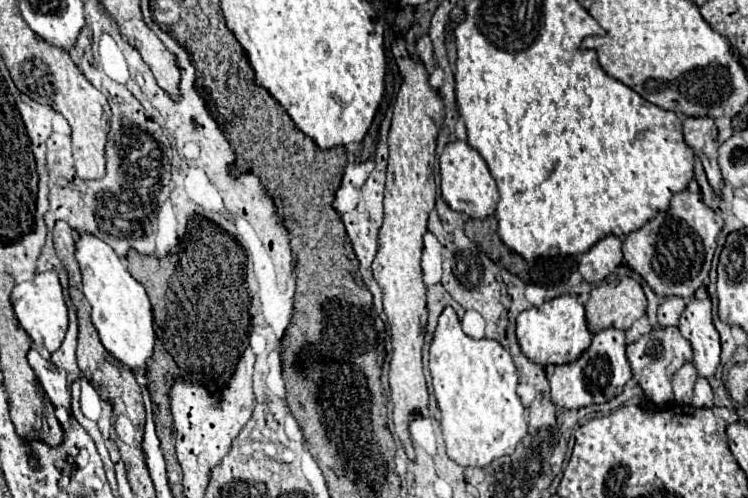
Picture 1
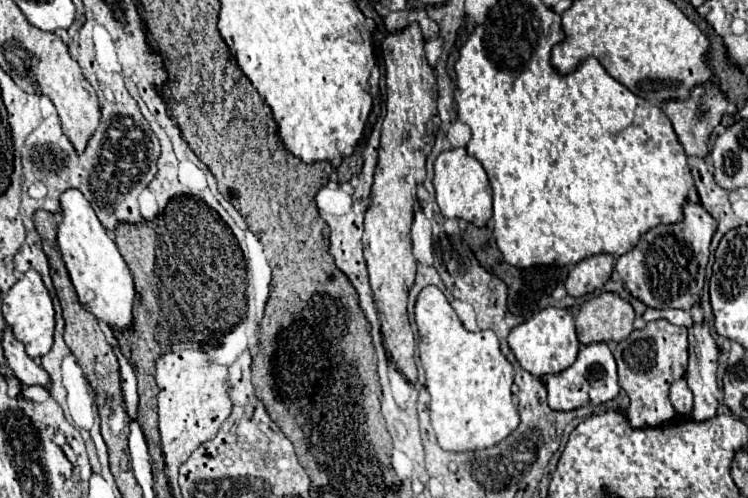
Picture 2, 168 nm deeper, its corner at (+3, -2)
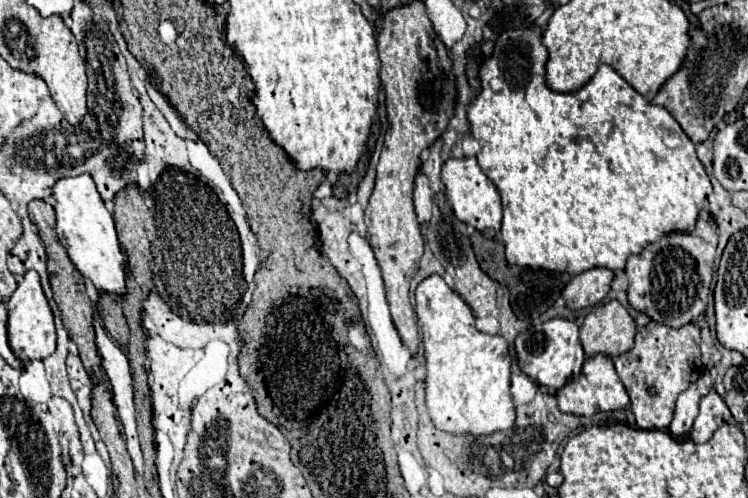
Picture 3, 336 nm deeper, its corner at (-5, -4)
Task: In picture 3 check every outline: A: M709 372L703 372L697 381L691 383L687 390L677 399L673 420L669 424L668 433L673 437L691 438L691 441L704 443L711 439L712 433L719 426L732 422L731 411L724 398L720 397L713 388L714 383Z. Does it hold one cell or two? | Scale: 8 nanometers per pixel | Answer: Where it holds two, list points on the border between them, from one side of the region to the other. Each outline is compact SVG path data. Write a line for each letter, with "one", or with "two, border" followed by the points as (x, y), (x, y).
A: two, border (713, 390), (708, 392), (699, 402), (698, 412), (687, 436)

